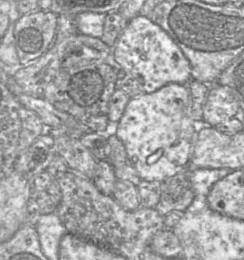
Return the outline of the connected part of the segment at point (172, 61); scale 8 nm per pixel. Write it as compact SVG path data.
M147 16L130 19L111 48L114 60L131 78L142 85L145 93L152 93L169 83L187 85L191 78L191 66L180 47L169 34Z

